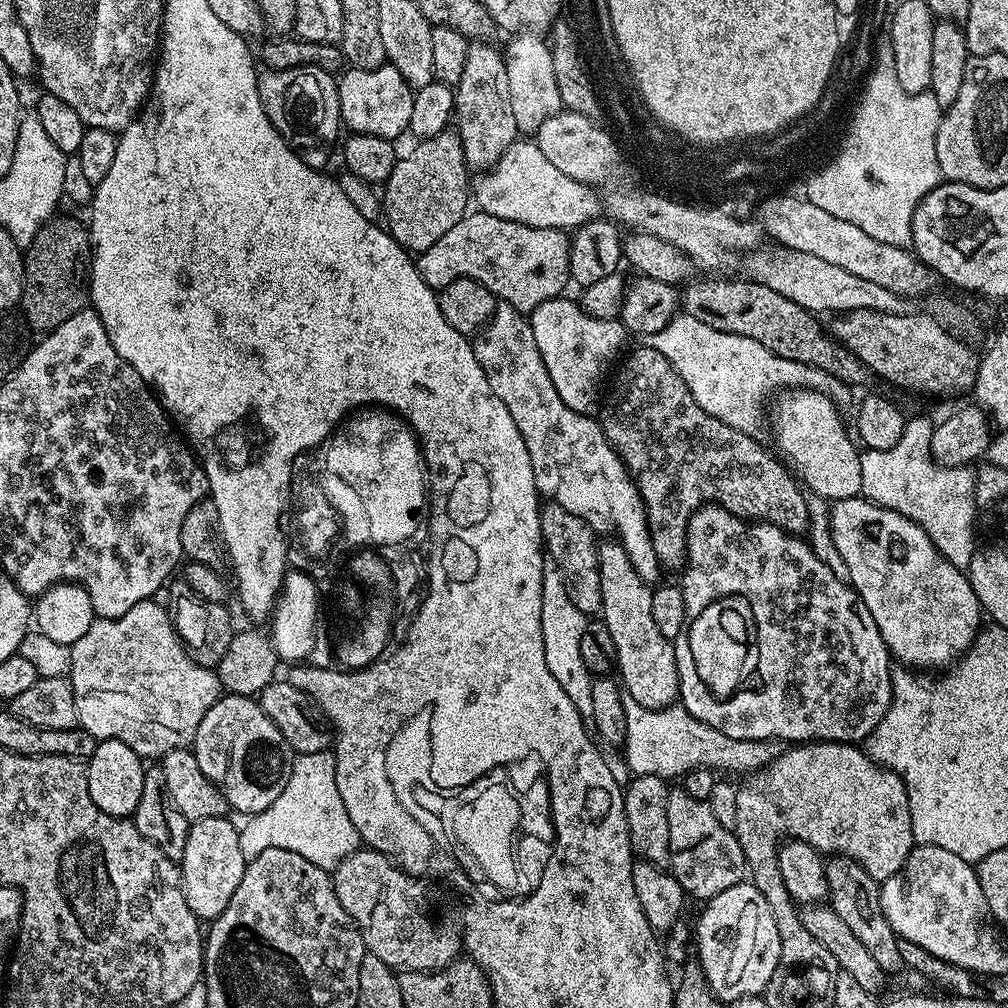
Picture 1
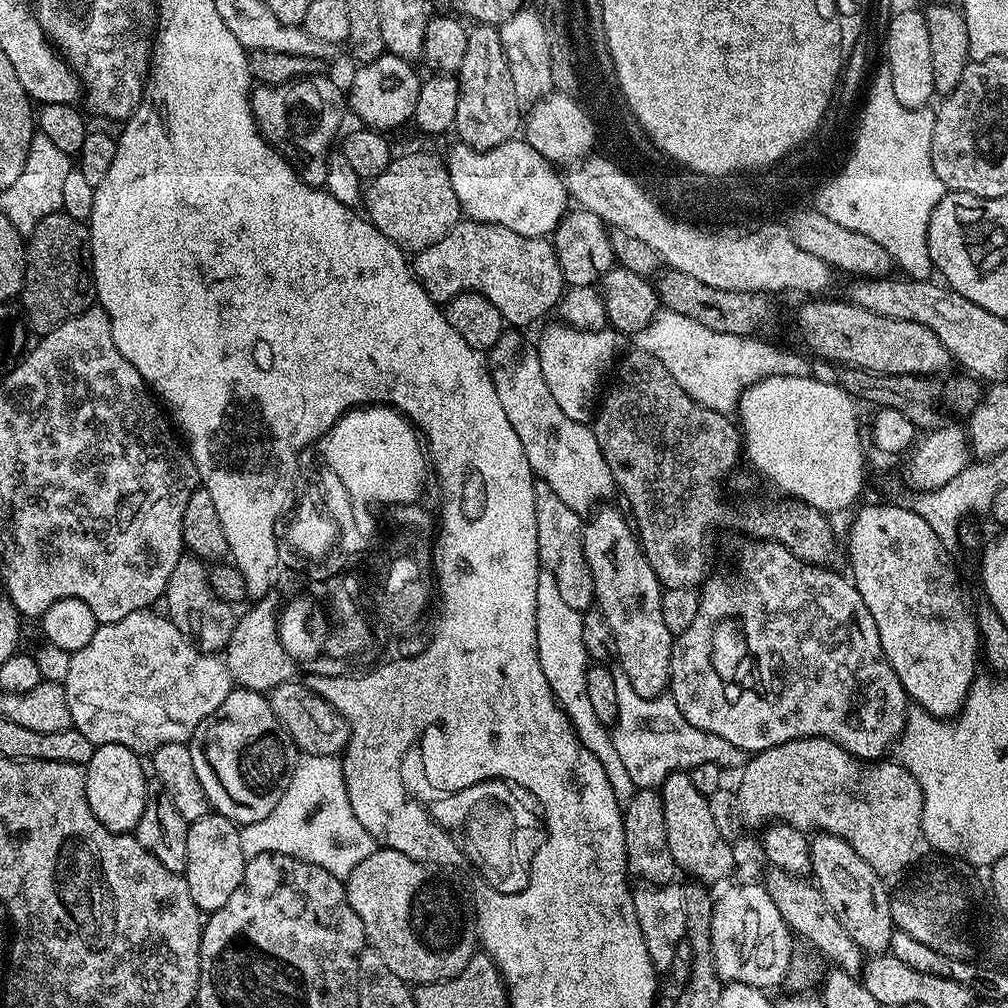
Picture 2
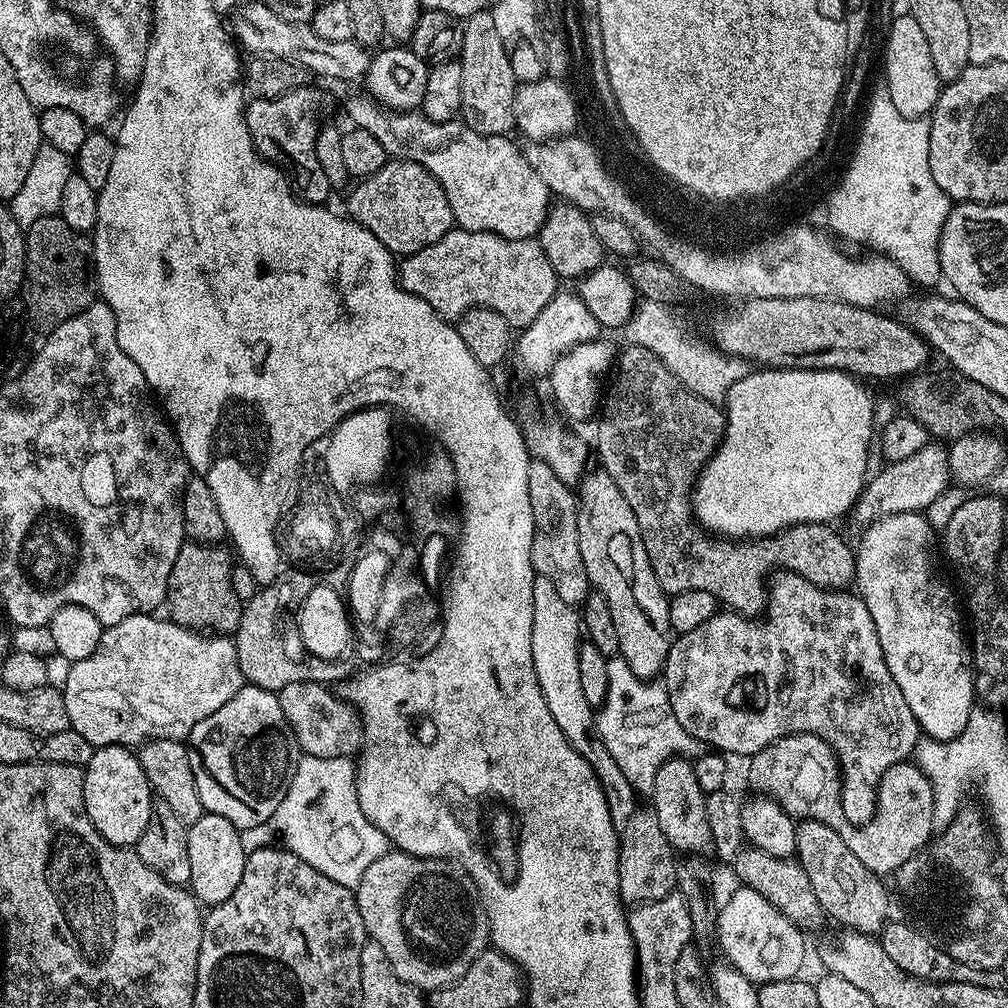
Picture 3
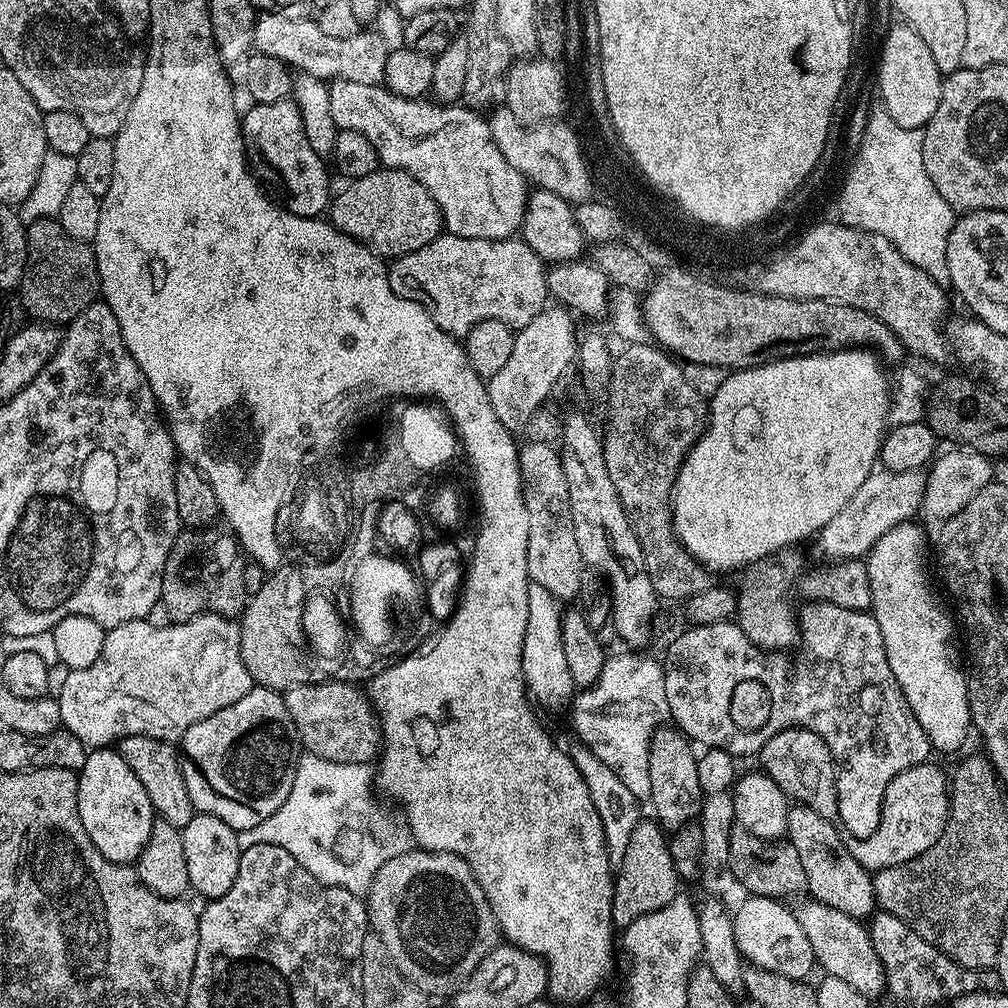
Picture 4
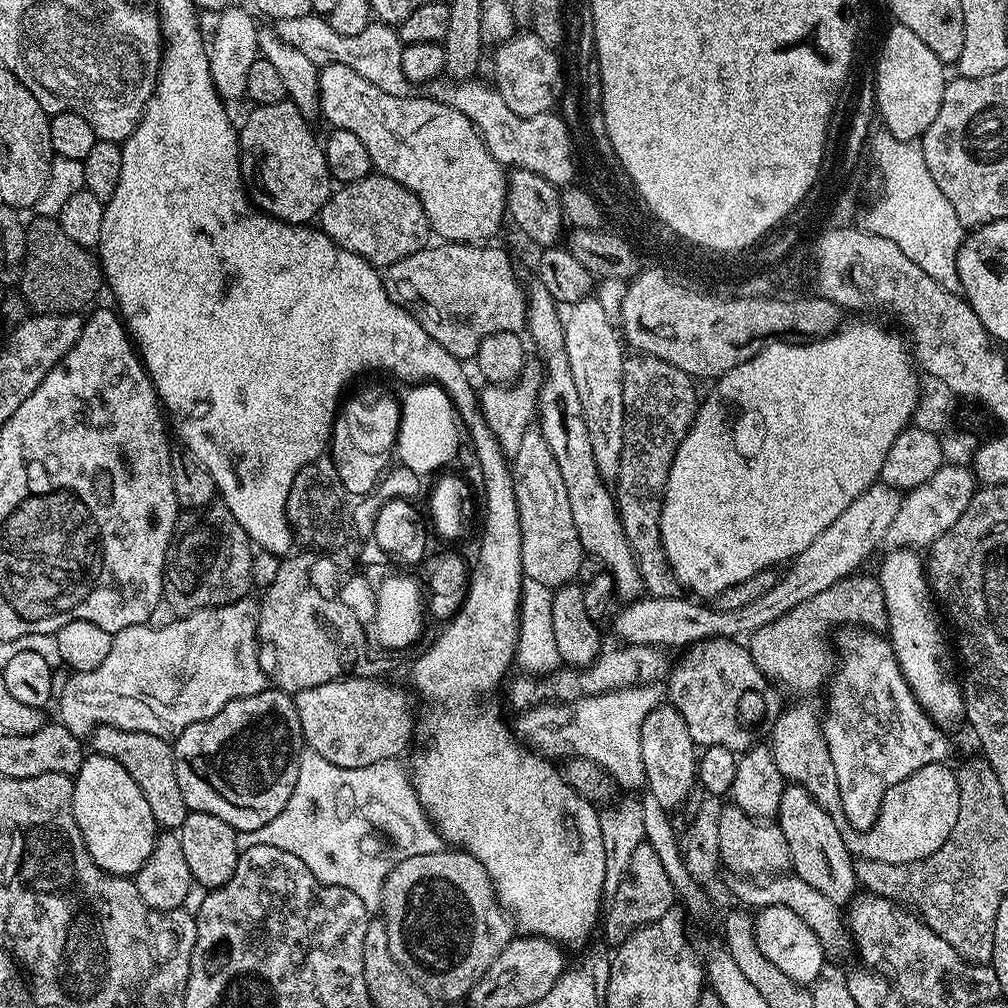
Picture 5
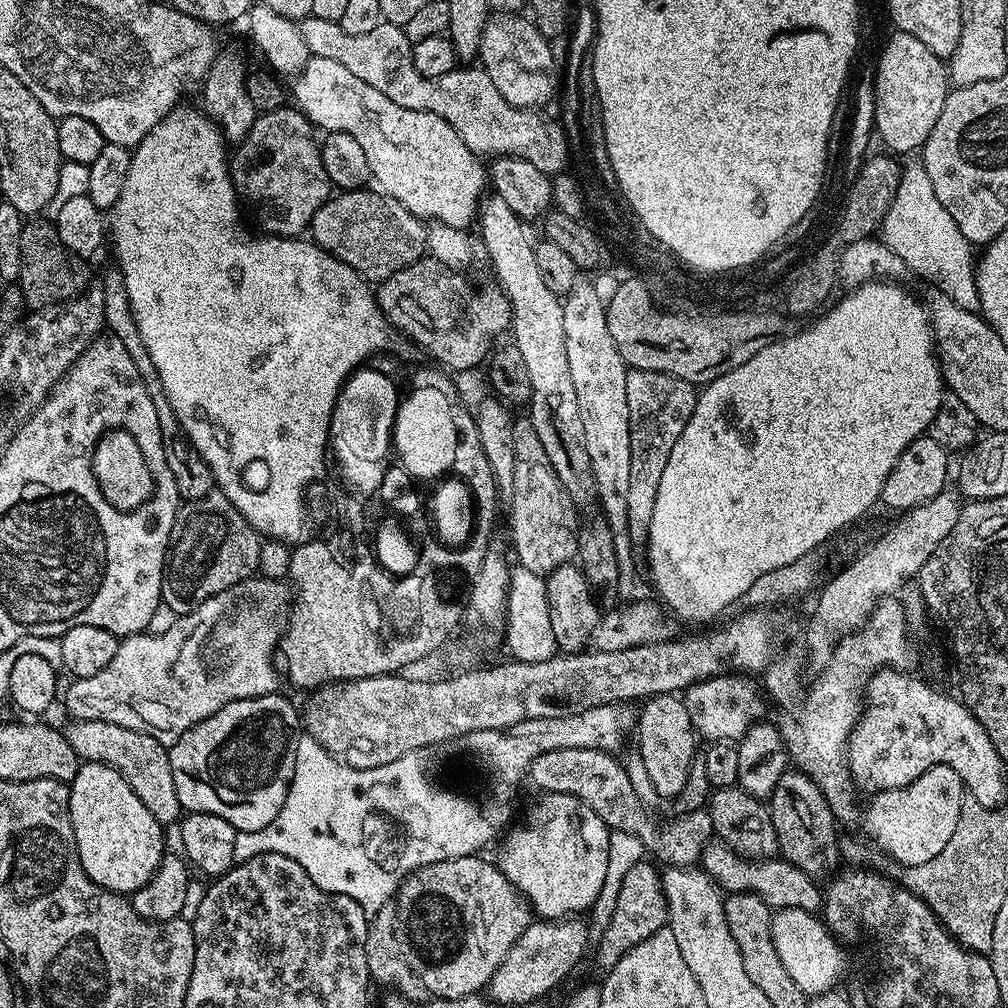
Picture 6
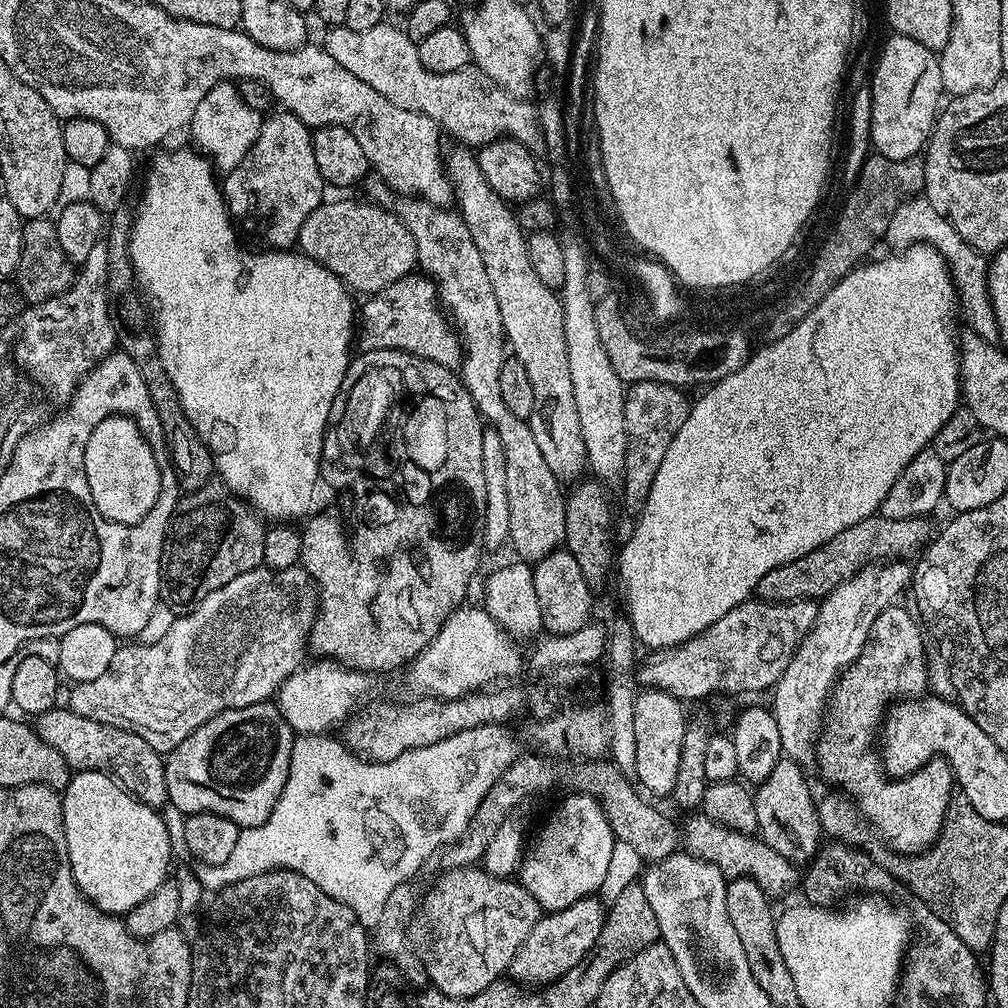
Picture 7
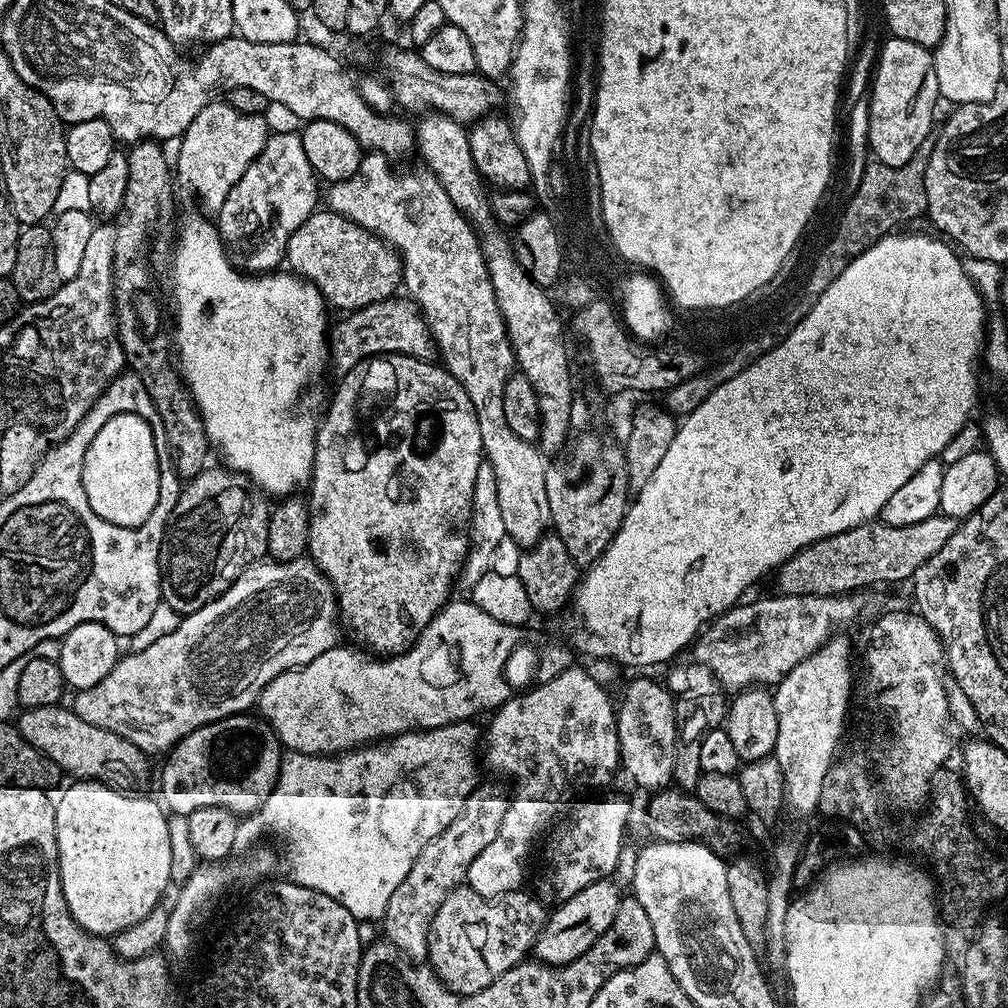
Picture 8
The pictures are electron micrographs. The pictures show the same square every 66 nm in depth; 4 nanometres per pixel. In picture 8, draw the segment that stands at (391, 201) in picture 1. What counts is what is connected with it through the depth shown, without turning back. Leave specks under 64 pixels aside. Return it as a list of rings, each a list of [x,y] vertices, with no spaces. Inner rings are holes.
[[[331,210],[313,212],[298,230],[294,230],[288,243],[286,264],[295,275],[310,280],[324,295],[325,301],[333,309],[341,308],[344,314],[374,302],[393,299],[404,275],[400,253],[388,241]]]

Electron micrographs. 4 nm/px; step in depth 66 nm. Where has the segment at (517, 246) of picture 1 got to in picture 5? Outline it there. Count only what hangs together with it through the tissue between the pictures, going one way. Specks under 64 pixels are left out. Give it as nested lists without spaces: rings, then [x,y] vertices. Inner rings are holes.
[[[440,242],[435,246],[429,246],[418,250],[414,254],[410,254],[406,258],[402,258],[398,262],[394,262],[391,266],[383,269],[384,289],[388,297],[398,306],[407,308],[409,312],[415,316],[416,321],[426,330],[426,334],[430,334],[430,338],[434,338],[434,342],[438,342],[438,346],[442,346],[450,354],[454,354],[462,362],[475,357],[478,346],[486,337],[495,332],[518,332],[523,333],[528,323],[528,297],[526,295],[525,285],[520,285],[520,280],[516,277],[516,268],[512,265],[512,260],[500,248],[488,248],[492,246],[481,246],[479,243],[474,244],[457,244],[455,242]]]

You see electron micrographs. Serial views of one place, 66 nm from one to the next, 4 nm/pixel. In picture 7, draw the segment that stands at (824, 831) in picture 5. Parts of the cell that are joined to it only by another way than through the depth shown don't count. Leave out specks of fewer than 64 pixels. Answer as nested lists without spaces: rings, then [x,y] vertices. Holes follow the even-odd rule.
[[[781,758],[774,770],[770,770],[770,778],[755,785],[753,798],[759,839],[765,840],[771,848],[778,850],[778,854],[782,854],[782,858],[797,866],[807,865],[822,847],[817,801],[814,796],[812,800],[803,772],[795,760]]]

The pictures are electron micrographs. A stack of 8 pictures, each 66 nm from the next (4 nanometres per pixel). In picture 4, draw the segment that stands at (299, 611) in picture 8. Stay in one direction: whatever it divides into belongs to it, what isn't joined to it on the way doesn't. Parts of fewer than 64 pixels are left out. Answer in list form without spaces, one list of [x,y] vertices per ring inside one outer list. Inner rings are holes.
[[[201,612],[199,616],[185,619],[183,622],[185,624],[173,622],[168,626],[150,626],[148,619],[135,620],[134,622],[126,622],[117,628],[107,629],[105,642],[102,645],[102,652],[98,655],[98,660],[93,665],[86,666],[85,669],[69,671],[66,686],[62,686],[62,690],[58,693],[61,725],[92,750],[115,745],[126,736],[149,736],[150,738],[176,742],[184,737],[190,726],[202,722],[202,718],[210,718],[210,714],[218,714],[218,710],[230,706],[230,702],[238,702],[238,698],[242,698],[242,694],[246,694],[254,687],[250,670],[246,668],[246,662],[242,660],[239,623],[235,619],[219,616],[213,612]]]

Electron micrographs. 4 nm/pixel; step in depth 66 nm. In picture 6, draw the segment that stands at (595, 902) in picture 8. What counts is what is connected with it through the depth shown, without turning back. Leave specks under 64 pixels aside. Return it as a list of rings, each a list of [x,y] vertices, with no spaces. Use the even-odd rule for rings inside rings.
[[[565,918],[562,920],[537,919],[528,925],[528,929],[510,946],[510,954],[502,958],[502,966],[494,970],[494,978],[490,978],[486,989],[487,999],[493,1000],[498,1006],[504,1004],[532,1004],[535,1000],[543,998],[547,992],[552,992],[576,967],[584,956],[584,951],[589,951],[588,926],[583,919]]]

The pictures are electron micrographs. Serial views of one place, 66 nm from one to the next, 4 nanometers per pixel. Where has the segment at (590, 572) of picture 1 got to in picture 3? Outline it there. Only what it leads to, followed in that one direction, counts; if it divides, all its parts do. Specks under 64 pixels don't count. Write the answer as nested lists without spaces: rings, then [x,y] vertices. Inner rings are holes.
[[[536,458],[528,466],[530,510],[534,514],[534,542],[530,546],[530,562],[537,576],[550,578],[558,595],[567,604],[583,605],[590,591],[586,566],[582,566],[582,550],[578,550],[578,496],[558,478],[549,464]]]

